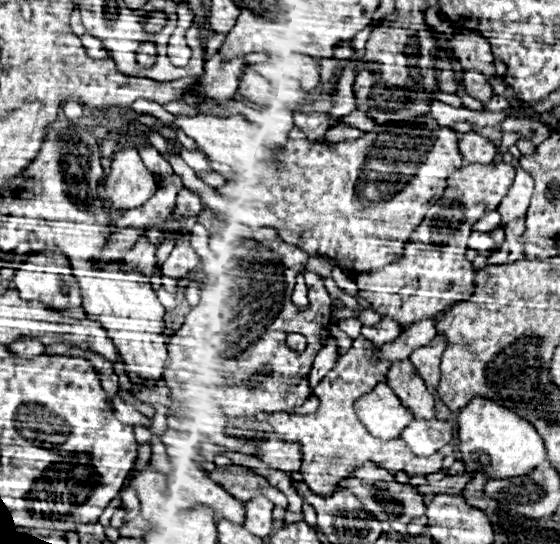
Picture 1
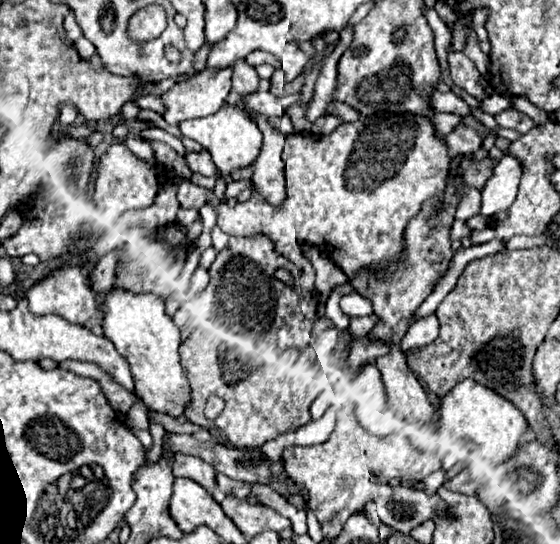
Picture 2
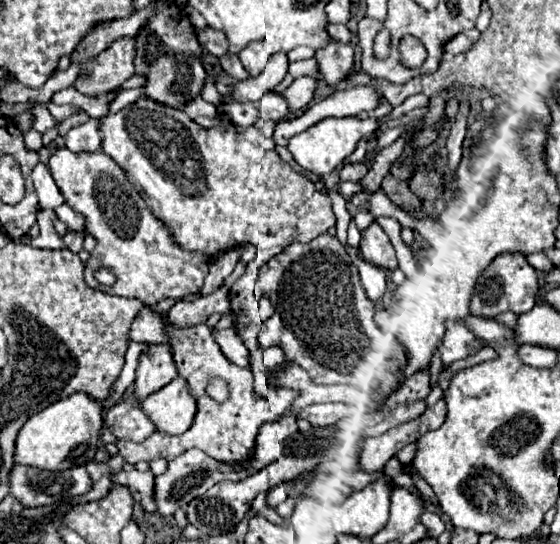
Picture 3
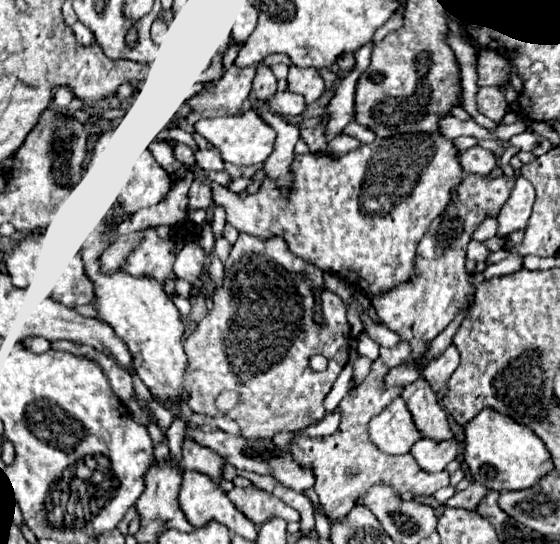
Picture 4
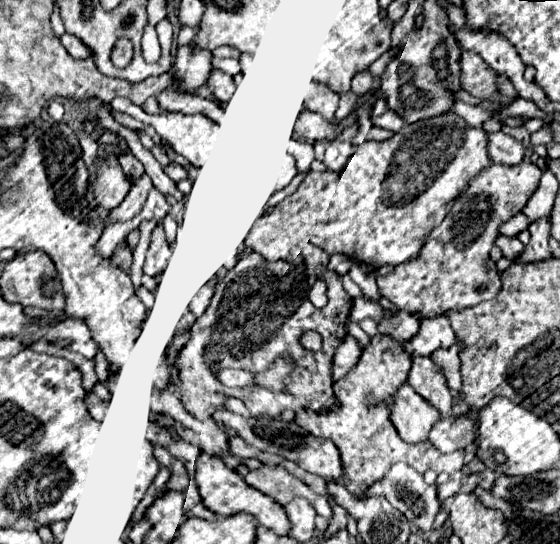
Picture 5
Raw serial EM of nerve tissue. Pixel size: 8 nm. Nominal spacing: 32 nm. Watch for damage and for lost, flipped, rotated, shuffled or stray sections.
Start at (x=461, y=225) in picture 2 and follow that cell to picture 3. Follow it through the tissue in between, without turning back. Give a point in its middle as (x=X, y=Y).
(x=73, y=242)

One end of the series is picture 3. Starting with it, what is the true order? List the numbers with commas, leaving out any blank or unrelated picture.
3, 5, 1, 4, 2

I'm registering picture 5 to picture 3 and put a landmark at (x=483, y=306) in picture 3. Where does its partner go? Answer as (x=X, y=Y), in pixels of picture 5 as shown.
(x=54, y=299)

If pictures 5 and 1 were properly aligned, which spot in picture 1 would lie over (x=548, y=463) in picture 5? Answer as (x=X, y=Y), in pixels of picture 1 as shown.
(x=535, y=467)

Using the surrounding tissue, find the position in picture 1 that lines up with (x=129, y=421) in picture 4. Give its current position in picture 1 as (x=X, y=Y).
(x=113, y=419)

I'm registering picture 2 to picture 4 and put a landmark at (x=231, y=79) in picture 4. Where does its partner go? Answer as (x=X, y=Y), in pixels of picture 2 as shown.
(x=208, y=76)

